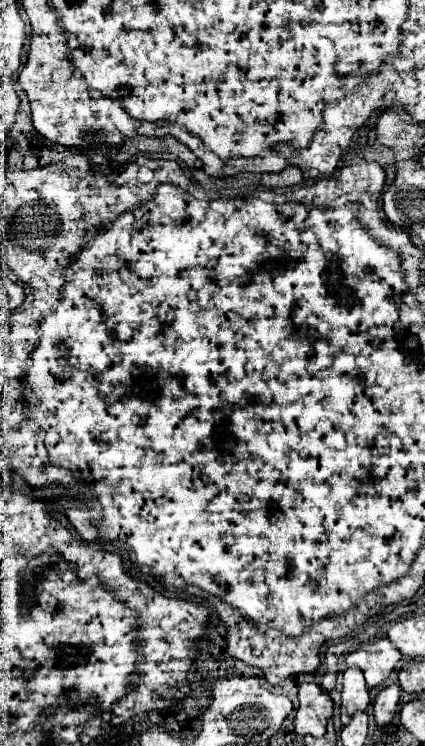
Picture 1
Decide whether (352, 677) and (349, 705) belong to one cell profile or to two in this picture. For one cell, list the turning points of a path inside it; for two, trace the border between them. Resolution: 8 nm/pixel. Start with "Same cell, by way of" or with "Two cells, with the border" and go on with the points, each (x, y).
Same cell, by way of (351, 691)

